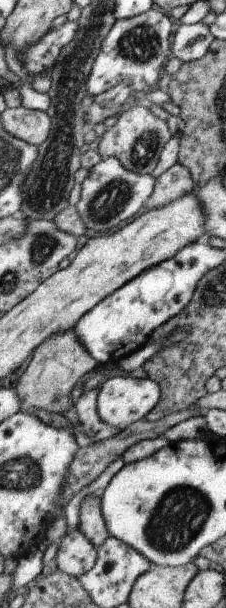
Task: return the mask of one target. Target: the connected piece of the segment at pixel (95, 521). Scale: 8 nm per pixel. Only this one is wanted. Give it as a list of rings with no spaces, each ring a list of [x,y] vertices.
[[[98,493],[85,495],[80,501],[76,529],[81,531],[95,548],[108,537],[109,533],[100,513]]]

